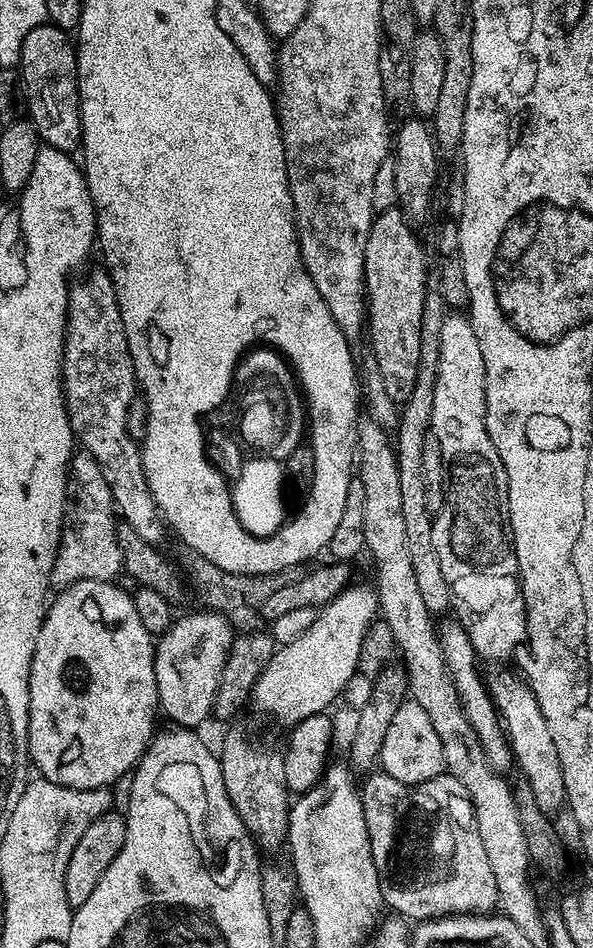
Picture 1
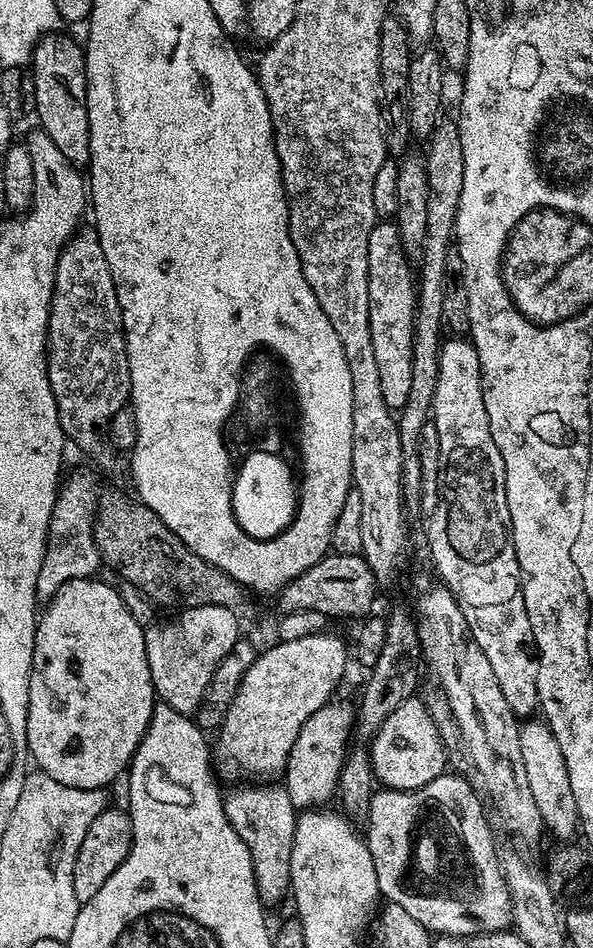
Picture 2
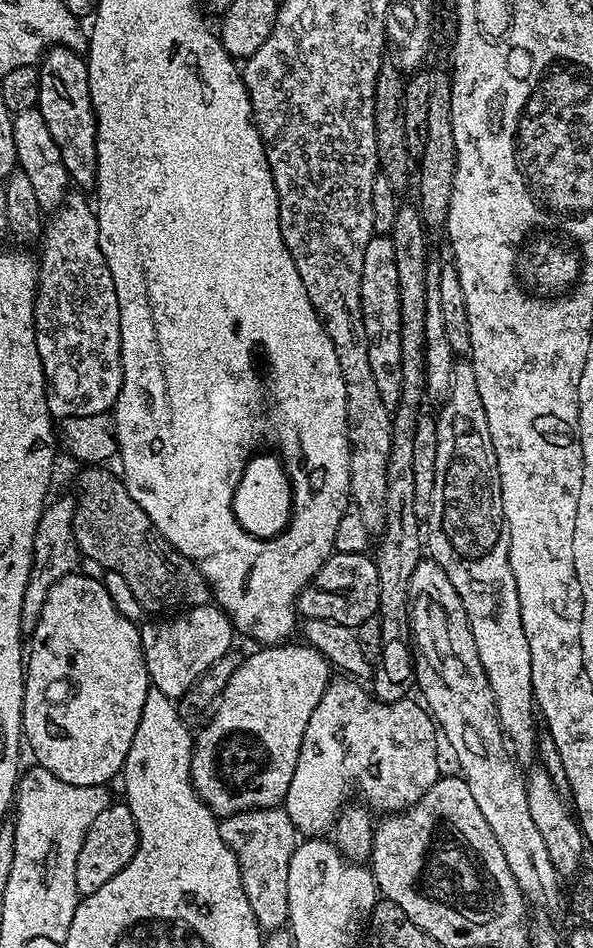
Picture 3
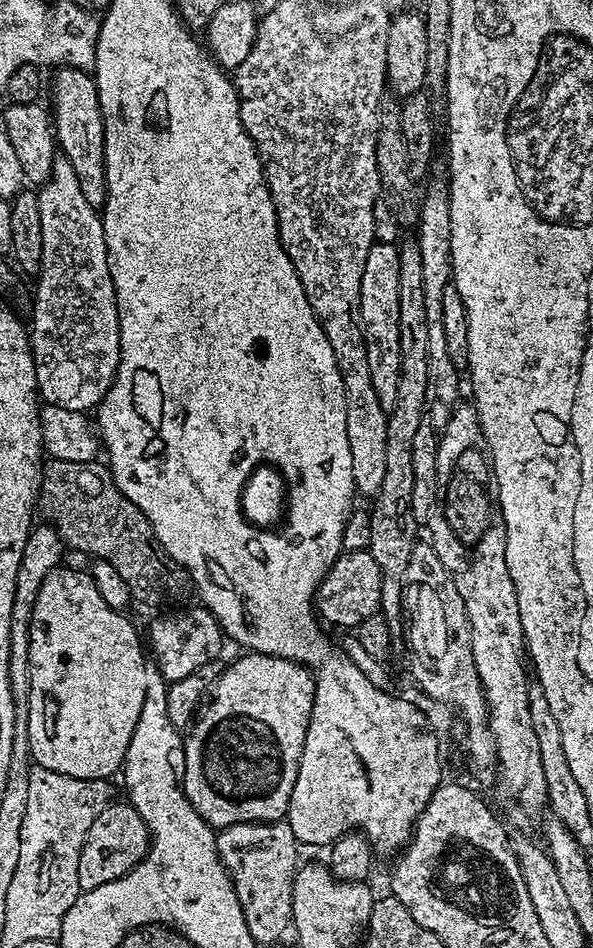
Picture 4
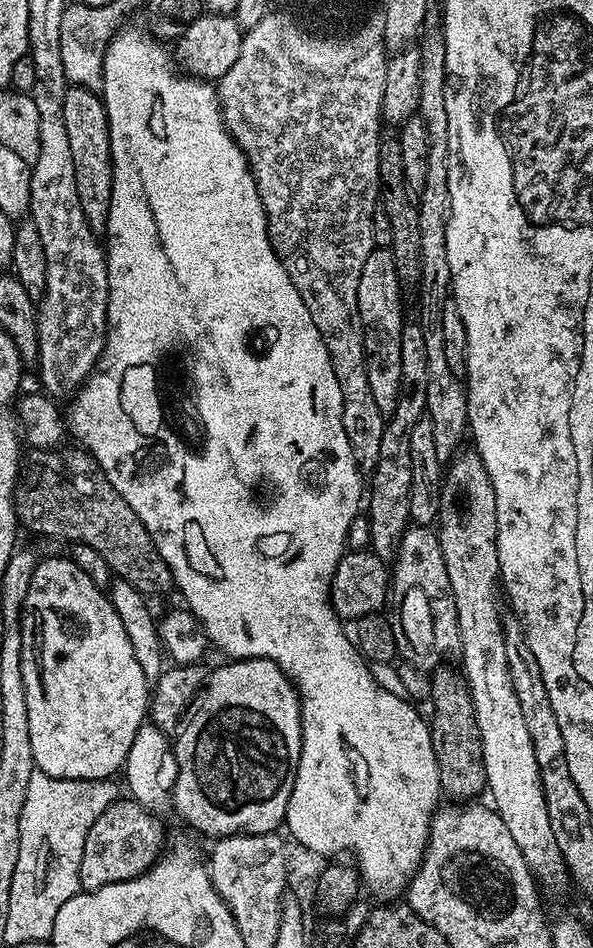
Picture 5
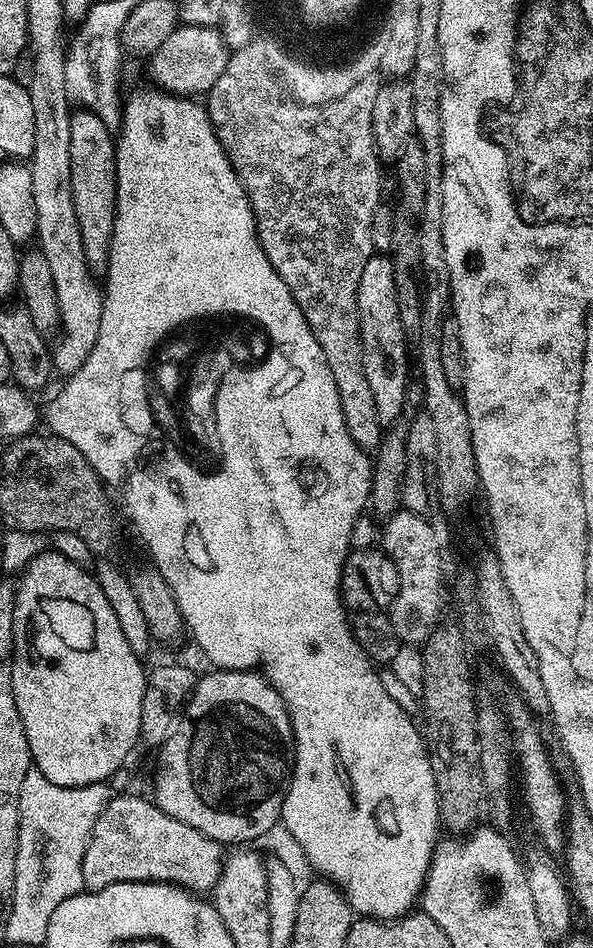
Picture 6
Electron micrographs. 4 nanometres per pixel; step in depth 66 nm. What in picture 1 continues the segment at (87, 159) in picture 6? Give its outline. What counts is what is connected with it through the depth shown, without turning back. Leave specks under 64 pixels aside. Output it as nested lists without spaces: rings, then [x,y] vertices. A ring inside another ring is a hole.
[[[57,24],[34,26],[22,42],[18,71],[24,82],[26,112],[41,141],[59,152],[75,153],[82,144],[80,125],[80,84],[76,81],[77,45],[68,41],[69,33]]]

